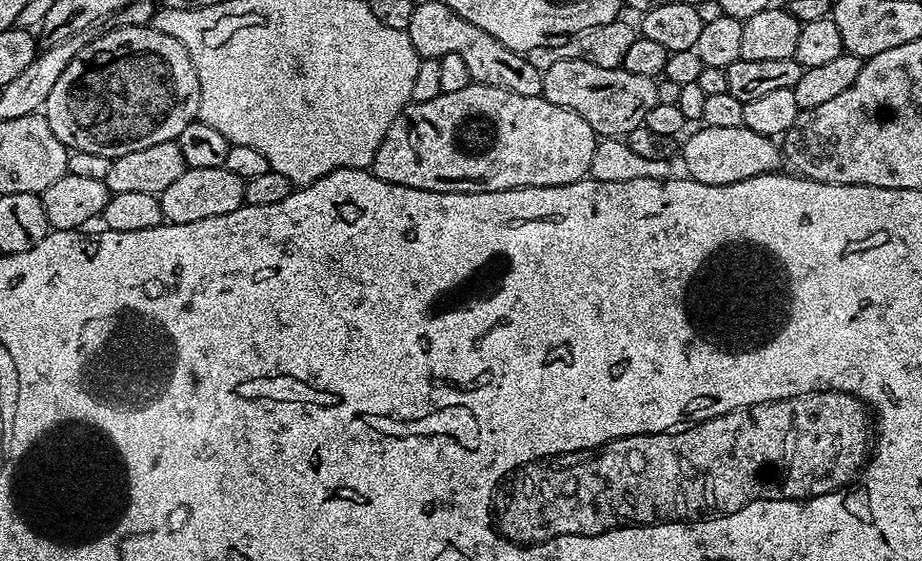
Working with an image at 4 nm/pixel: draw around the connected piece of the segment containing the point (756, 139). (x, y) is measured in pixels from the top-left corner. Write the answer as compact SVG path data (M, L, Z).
M700 126L697 128L700 129L682 144L684 168L688 171L685 173L691 179L703 184L733 184L755 176L767 176L781 171L782 148L773 137L754 134L754 130L746 127L726 126L722 129Z

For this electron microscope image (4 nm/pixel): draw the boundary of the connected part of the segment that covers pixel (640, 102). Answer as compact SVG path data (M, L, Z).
M563 60L543 69L545 100L570 109L578 118L586 118L600 138L624 138L630 130L643 125L646 114L654 110L657 81L651 76L630 74L622 66L594 66L585 60Z

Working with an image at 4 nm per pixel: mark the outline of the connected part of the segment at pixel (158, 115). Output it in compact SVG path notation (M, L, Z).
M112 26L109 32L104 32L101 36L97 35L82 50L78 50L74 62L70 62L70 66L62 70L62 78L54 82L54 90L50 90L50 98L46 98L42 114L50 122L50 130L54 130L54 134L64 143L65 148L73 152L86 150L86 154L102 154L115 158L122 154L130 154L134 150L146 150L146 146L158 146L158 142L179 141L182 130L186 130L186 126L190 126L192 121L200 115L198 74L194 70L194 62L186 46L182 46L178 38L170 38L170 34L162 34L151 26L130 26L129 28Z

